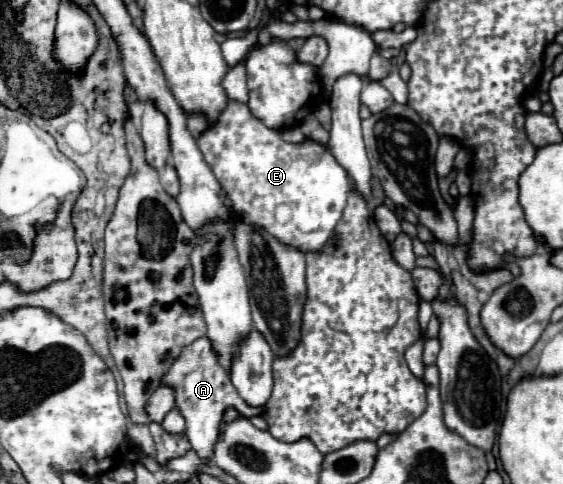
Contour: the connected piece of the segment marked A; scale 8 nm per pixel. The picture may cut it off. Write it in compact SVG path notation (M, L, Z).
M207 336L195 340L193 344L189 344L181 350L181 356L175 360L173 368L163 376L163 384L169 384L177 390L175 408L183 414L183 418L187 422L185 434L187 434L193 450L197 452L197 456L203 462L213 460L213 448L217 442L219 424L221 424L223 412L227 408L237 408L247 418L263 414L263 408L249 408L249 404L245 404L241 400L241 396L237 394L237 390L233 388L233 384L229 380L229 374L219 364L219 356L213 348L213 342Z

